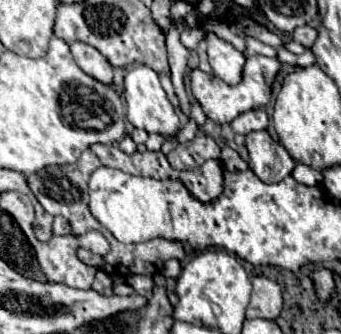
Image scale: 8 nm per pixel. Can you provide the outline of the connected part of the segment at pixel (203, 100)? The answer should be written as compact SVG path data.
M255 55L255 57L247 59L245 71L243 71L243 81L239 85L225 85L219 77L209 79L209 75L205 75L199 69L195 69L195 71L191 71L191 91L197 97L197 101L201 103L205 115L211 121L223 125L223 123L231 123L237 115L241 115L245 111L267 107L269 101L271 101L273 81L275 81L279 71L281 71L281 61L277 57L271 59L271 57Z

